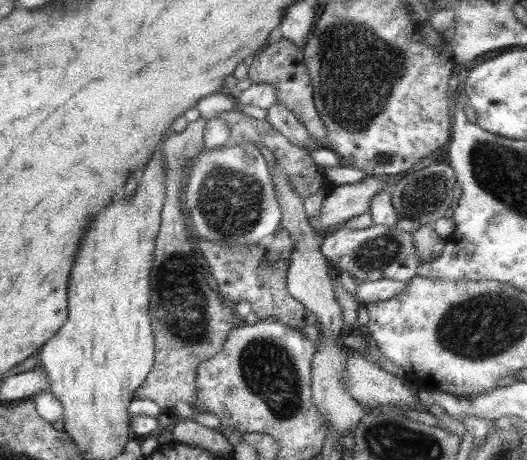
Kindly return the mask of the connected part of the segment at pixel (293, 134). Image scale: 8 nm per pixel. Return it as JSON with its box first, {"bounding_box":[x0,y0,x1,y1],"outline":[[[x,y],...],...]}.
{"bounding_box":[264,103,311,147],"outline":[[[275,103],[266,109],[267,114],[264,119],[283,137],[289,140],[289,143],[296,146],[306,147],[307,142],[311,141],[310,135],[303,127],[303,124],[282,105]]]}

